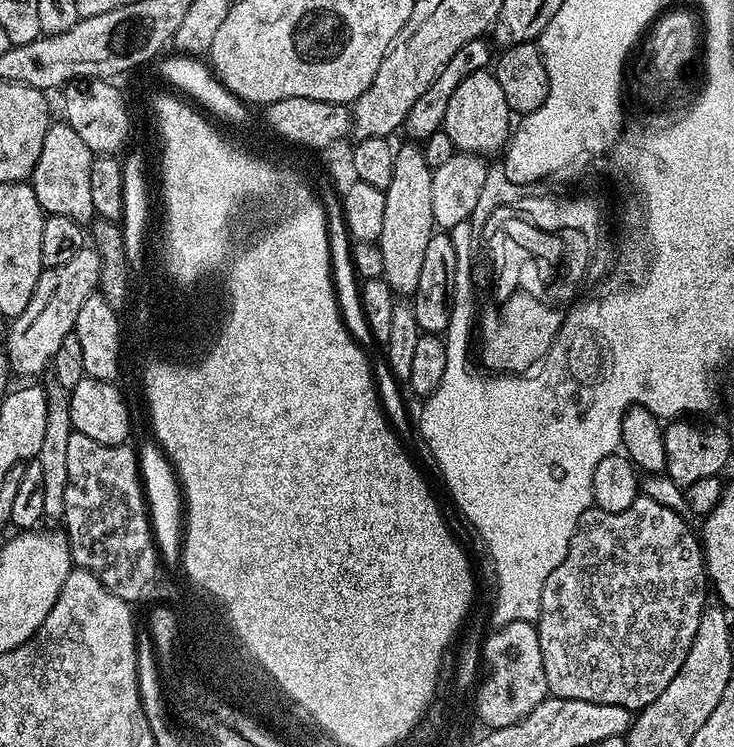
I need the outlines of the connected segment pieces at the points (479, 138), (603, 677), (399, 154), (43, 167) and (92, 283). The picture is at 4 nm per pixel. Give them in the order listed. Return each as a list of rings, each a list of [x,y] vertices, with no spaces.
[[[485,70],[470,74],[470,78],[462,78],[462,82],[458,82],[458,90],[454,90],[446,106],[442,130],[454,141],[457,149],[464,152],[499,153],[510,139],[512,119],[513,113],[506,102],[506,94],[502,94],[498,78],[491,71]]]
[[[643,494],[637,496],[636,500],[630,502],[630,506],[626,506],[626,510],[621,512],[604,512],[601,508],[593,506],[586,510],[586,514],[582,514],[582,518],[578,518],[578,526],[566,550],[566,558],[562,558],[558,570],[554,570],[554,574],[546,578],[546,586],[542,586],[538,631],[542,666],[545,667],[546,682],[551,695],[613,704],[629,710],[641,710],[650,706],[666,690],[666,686],[678,674],[682,662],[686,659],[694,634],[698,631],[699,619],[702,618],[704,607],[710,600],[710,581],[704,566],[704,549],[697,533],[696,536],[692,533],[690,525],[692,524],[687,519],[674,510],[659,505],[658,502],[654,502],[654,499]]]
[[[407,143],[396,148],[390,186],[384,189],[386,211],[382,213],[382,234],[378,241],[382,250],[383,278],[400,298],[408,298],[415,293],[418,274],[422,274],[422,261],[426,258],[426,246],[430,246],[436,223],[430,206],[433,168],[426,166],[423,151],[415,143]]]
[[[53,123],[46,134],[46,142],[42,142],[42,154],[38,154],[38,162],[34,166],[30,183],[44,213],[62,218],[74,218],[74,222],[85,226],[91,225],[96,211],[93,194],[90,190],[90,166],[93,153],[68,123]]]
[[[86,246],[70,258],[70,262],[62,266],[45,268],[38,278],[38,286],[34,286],[34,294],[30,294],[30,306],[22,310],[9,324],[8,366],[13,373],[24,378],[36,378],[40,371],[47,369],[52,363],[54,354],[58,354],[58,346],[62,346],[62,338],[73,335],[78,310],[82,310],[82,302],[90,298],[100,286],[100,256],[92,246]]]

